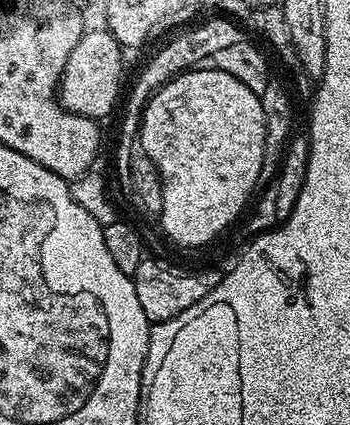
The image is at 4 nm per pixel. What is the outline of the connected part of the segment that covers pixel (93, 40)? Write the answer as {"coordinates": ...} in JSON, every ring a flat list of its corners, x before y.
{"coordinates":[[84,30,81,41,77,41,73,53,69,53,69,61,65,61,65,69,59,82,57,94,65,110,103,121,119,99,119,86,123,83,123,55,124,48,119,46,110,31]]}

